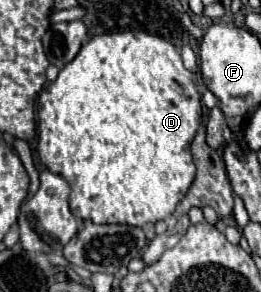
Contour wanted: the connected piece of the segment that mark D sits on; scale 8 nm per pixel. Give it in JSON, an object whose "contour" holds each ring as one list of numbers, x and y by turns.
{"contour":[[119,31,119,33,103,33,103,35,91,37,81,47,77,57,59,71,57,79,53,83,49,83,49,87,45,85,43,93,39,95,38,104,37,152,39,159,41,163,47,165,47,169,51,173,59,173,71,185,69,205,71,205,71,213,77,219,91,219,93,223,127,223,127,225,143,227,145,223,155,223,155,221,167,219,175,211,177,203,185,197,187,189,191,187,193,177,195,177,195,165,193,165,193,159,189,153,189,145,191,145,191,141,197,133,197,127,201,123,201,97,193,83,193,73,183,67,177,47,173,43,165,41,163,37,151,35,145,31]]}

